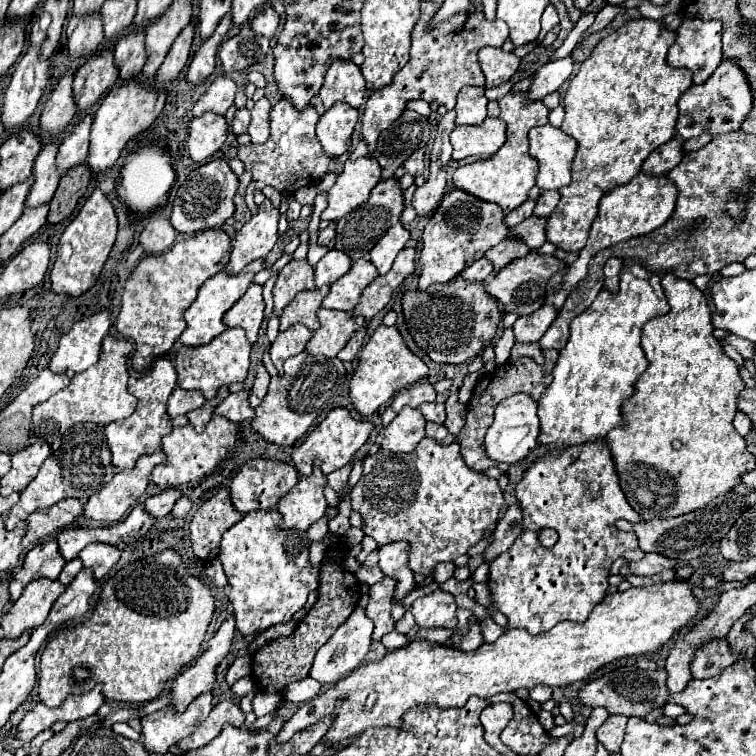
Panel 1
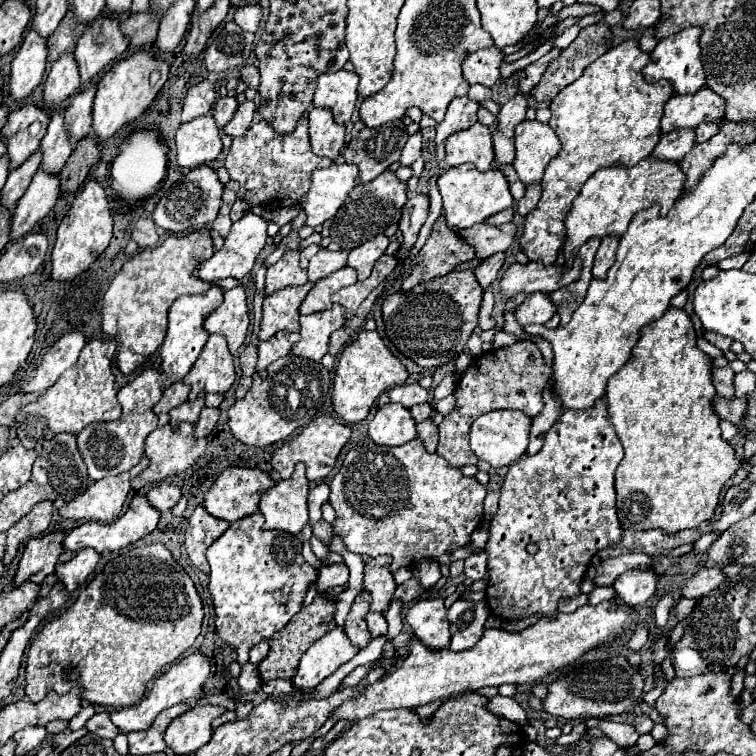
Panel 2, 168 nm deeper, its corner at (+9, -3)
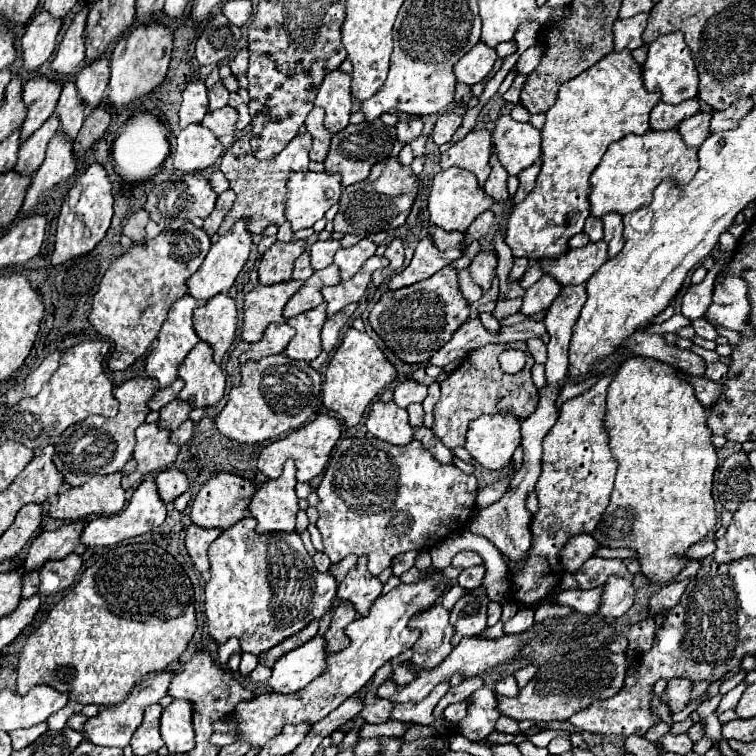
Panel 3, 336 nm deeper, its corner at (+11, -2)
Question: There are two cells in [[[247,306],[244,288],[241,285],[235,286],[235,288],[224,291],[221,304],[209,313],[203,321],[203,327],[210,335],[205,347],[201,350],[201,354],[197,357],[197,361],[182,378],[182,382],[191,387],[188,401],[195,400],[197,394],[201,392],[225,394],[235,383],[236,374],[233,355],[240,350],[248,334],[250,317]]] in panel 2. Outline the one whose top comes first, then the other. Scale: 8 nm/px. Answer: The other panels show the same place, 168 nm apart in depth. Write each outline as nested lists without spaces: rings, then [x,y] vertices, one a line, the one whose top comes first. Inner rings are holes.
[[[241,285],[223,293],[221,304],[203,321],[208,334],[219,334],[227,340],[229,352],[234,355],[245,342],[250,325],[246,293]]]
[[[209,335],[197,361],[182,378],[182,382],[191,387],[188,401],[195,400],[201,392],[225,394],[236,381],[233,360],[234,356],[229,352],[225,337]]]

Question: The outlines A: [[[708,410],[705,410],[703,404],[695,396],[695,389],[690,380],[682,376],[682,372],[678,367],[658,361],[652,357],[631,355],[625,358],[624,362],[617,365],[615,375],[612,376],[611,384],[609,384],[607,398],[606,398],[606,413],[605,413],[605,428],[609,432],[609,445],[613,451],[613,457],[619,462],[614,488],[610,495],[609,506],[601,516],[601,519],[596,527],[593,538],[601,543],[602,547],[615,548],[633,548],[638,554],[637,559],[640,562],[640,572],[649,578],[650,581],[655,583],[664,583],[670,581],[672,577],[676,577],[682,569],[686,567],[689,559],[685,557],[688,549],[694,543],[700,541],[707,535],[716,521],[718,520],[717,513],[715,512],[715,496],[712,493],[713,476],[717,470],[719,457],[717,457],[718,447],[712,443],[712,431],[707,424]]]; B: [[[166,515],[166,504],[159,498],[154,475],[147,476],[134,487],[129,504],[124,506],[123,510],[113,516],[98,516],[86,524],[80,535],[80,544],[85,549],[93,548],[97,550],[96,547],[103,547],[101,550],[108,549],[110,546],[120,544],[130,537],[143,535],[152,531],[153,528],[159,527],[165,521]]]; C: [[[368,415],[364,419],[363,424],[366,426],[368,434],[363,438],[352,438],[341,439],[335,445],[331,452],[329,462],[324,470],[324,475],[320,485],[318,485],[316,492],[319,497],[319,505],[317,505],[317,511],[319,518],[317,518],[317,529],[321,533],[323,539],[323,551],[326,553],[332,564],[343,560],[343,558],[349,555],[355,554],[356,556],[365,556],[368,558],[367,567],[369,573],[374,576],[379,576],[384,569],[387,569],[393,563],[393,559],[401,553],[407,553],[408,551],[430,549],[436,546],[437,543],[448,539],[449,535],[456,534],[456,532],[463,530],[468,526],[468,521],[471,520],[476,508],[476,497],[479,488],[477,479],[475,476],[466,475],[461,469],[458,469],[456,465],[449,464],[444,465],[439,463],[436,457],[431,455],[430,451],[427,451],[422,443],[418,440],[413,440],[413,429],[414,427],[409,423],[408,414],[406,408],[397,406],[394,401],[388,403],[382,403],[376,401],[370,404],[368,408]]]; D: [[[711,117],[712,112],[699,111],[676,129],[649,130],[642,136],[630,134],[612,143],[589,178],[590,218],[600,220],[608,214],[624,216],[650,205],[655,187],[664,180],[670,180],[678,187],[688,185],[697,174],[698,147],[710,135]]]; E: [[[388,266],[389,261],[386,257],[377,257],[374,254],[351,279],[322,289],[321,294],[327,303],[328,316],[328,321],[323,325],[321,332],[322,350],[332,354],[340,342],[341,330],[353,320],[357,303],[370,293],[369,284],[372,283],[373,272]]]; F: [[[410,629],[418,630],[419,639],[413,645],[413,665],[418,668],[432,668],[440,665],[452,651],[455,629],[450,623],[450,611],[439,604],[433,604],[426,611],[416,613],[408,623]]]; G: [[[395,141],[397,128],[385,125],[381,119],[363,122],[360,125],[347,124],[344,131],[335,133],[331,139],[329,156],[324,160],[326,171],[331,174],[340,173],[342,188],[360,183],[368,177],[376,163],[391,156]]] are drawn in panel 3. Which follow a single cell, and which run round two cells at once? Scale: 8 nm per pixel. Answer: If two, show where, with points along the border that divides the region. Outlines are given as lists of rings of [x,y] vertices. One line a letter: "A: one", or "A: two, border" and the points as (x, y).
A: one
B: one
C: two, border (368, 434), (392, 444), (405, 444), (412, 440)
D: two, border (676, 128), (680, 138), (688, 146), (697, 148)
E: two, border (356, 304), (350, 303), (328, 318)
F: one
G: one

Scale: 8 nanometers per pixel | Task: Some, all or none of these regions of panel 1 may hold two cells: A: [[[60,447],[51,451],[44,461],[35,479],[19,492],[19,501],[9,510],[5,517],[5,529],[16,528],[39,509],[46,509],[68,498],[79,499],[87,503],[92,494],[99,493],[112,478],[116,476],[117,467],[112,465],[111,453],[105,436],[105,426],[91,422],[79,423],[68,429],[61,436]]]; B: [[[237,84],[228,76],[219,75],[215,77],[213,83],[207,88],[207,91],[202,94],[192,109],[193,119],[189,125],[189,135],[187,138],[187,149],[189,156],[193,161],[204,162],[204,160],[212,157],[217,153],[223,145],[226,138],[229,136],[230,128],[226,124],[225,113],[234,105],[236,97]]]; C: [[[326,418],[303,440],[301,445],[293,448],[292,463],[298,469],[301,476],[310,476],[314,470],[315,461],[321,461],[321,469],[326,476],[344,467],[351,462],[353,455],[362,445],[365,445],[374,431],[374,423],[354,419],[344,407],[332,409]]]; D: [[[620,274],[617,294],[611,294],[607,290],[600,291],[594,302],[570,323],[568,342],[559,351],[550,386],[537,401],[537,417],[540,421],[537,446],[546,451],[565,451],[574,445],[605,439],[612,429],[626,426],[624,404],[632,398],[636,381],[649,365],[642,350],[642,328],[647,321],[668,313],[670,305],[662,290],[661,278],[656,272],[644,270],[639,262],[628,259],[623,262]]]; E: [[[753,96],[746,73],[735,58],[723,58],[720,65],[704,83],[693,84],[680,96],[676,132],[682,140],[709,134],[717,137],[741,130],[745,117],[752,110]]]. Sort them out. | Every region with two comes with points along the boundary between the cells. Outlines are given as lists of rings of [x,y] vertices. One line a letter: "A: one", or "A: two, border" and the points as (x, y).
A: one
B: two, border (223, 116), (207, 111), (193, 118)
C: one
D: one
E: one

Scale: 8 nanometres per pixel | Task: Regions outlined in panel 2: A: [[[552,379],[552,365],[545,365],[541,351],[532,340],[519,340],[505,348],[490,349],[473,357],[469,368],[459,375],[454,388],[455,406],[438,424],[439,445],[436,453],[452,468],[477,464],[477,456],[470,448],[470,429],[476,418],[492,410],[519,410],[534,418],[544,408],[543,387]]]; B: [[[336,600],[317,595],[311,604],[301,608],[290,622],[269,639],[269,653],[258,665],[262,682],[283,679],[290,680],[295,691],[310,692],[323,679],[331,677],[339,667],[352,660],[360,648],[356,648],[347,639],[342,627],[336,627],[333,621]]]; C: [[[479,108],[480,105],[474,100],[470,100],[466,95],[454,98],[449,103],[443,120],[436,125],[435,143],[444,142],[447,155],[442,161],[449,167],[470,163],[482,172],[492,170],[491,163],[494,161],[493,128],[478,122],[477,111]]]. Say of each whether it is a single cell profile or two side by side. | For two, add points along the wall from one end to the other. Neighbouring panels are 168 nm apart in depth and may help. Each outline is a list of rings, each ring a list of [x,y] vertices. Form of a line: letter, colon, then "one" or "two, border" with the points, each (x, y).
A: one
B: two, border (335, 627), (319, 637), (300, 656), (290, 680)
C: two, border (477, 121), (465, 129), (456, 131), (444, 143)

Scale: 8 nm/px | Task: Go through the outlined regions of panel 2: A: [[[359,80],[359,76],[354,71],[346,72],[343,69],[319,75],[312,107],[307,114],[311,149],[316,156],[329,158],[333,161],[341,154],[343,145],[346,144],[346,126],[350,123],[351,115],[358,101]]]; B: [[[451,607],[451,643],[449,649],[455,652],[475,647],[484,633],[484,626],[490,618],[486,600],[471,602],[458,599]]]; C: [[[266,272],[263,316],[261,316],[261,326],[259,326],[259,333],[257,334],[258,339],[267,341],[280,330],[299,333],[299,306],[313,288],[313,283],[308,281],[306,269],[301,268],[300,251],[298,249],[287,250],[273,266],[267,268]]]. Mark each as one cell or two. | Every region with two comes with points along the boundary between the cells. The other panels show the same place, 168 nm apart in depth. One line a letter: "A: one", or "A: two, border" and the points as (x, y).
A: two, border (312, 107), (327, 107), (332, 118), (337, 123), (346, 125)
B: one
C: two, border (308, 281), (301, 285), (281, 287), (265, 295)

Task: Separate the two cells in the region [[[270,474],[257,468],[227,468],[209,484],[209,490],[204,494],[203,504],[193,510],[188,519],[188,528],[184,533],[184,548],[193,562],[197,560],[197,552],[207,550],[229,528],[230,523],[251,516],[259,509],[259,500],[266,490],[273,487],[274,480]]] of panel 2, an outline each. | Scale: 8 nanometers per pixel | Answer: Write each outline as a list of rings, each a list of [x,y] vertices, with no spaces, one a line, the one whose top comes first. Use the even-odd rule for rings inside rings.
[[[227,468],[210,482],[209,490],[204,494],[202,508],[205,508],[209,515],[230,523],[251,516],[258,511],[259,500],[263,492],[276,484],[269,475],[269,473],[257,468]]]
[[[202,505],[197,506],[188,519],[188,528],[184,533],[184,548],[193,562],[197,560],[197,552],[207,550],[229,528],[230,522],[219,520],[207,513]]]

